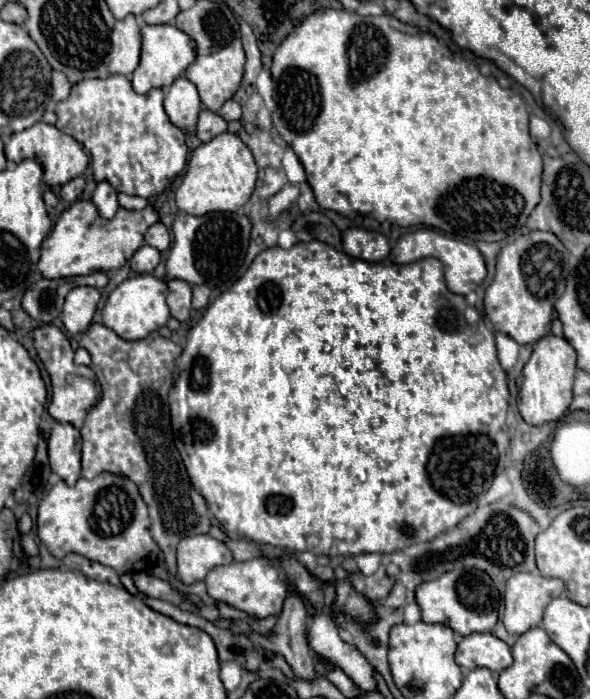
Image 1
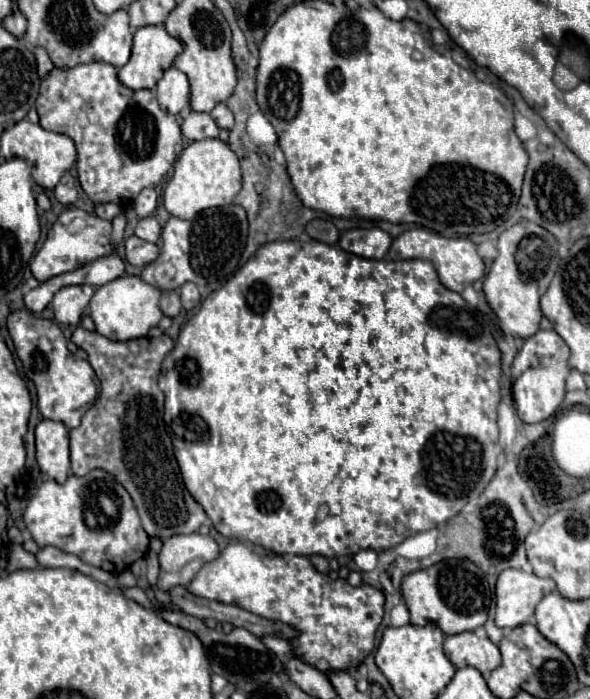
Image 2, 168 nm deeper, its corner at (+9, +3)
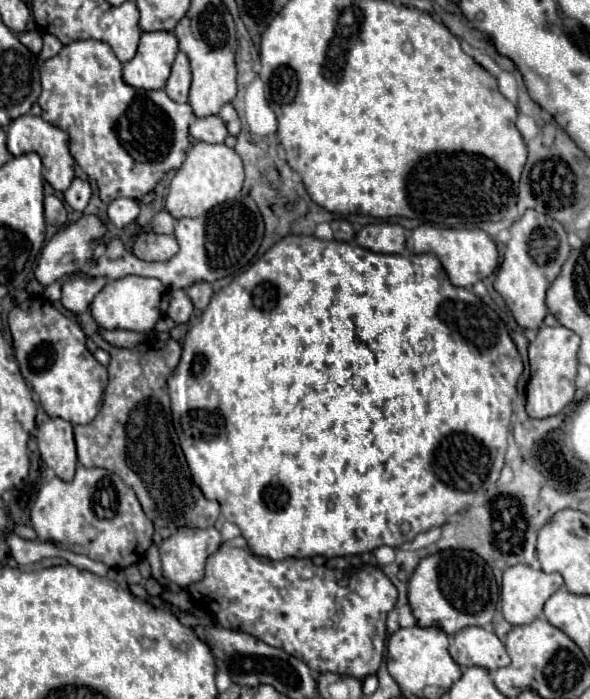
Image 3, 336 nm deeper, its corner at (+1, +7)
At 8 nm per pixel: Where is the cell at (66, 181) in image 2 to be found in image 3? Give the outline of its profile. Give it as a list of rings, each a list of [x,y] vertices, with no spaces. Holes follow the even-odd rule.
[[[79,177],[73,179],[71,187],[65,191],[65,201],[75,209],[75,211],[83,211],[89,203],[89,197],[91,197],[91,187],[87,181],[81,181]],[[83,185],[87,185],[87,193],[83,191]]]

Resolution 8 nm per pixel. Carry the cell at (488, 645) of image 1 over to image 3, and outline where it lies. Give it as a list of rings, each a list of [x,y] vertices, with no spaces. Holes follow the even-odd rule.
[[[465,627],[451,637],[449,653],[455,663],[471,667],[479,665],[489,671],[507,667],[511,663],[505,645],[485,627]]]

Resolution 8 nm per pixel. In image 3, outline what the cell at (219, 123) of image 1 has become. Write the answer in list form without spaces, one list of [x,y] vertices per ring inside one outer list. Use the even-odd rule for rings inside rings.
[[[209,115],[209,117],[199,117],[191,127],[189,133],[207,143],[223,143],[227,137],[227,127],[219,115]]]

